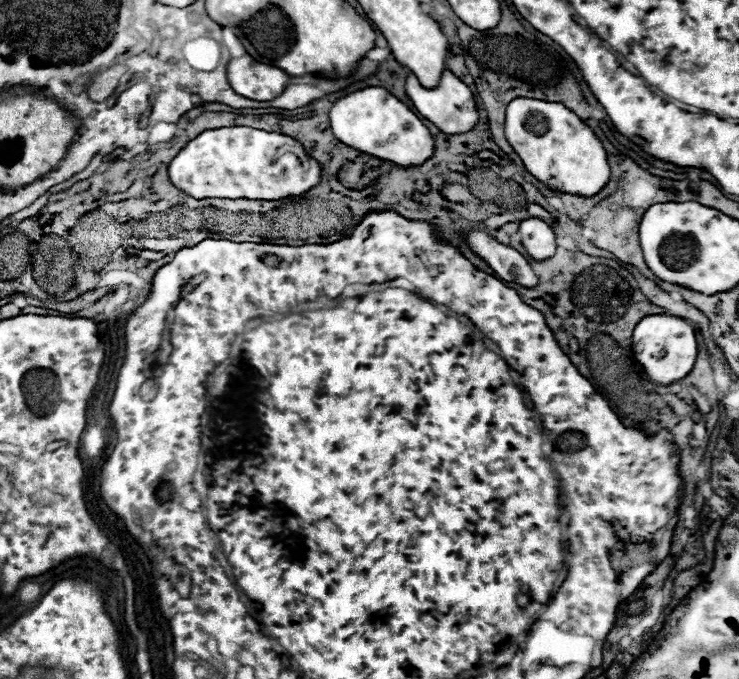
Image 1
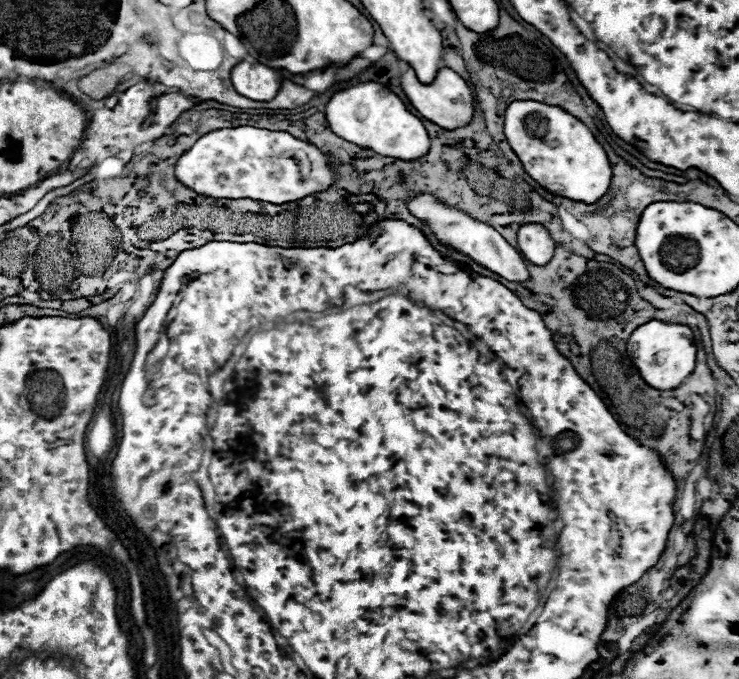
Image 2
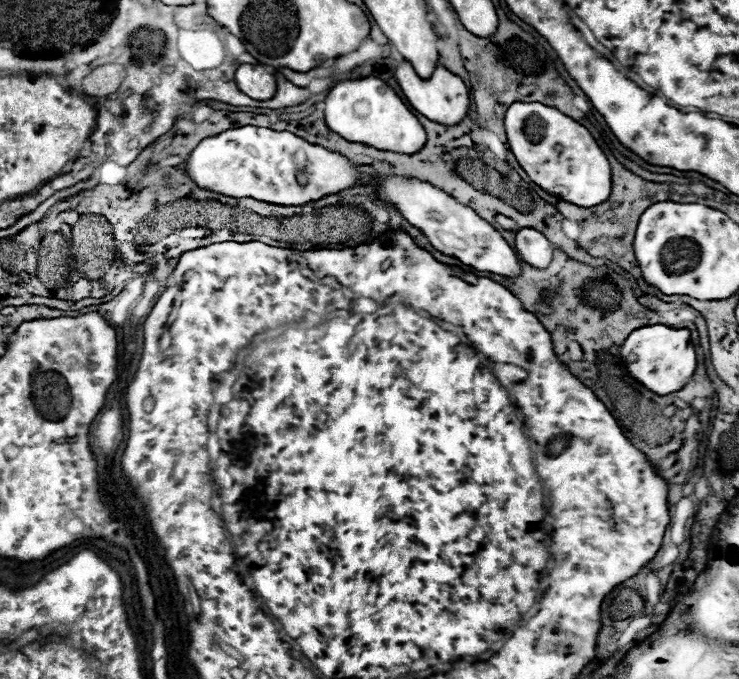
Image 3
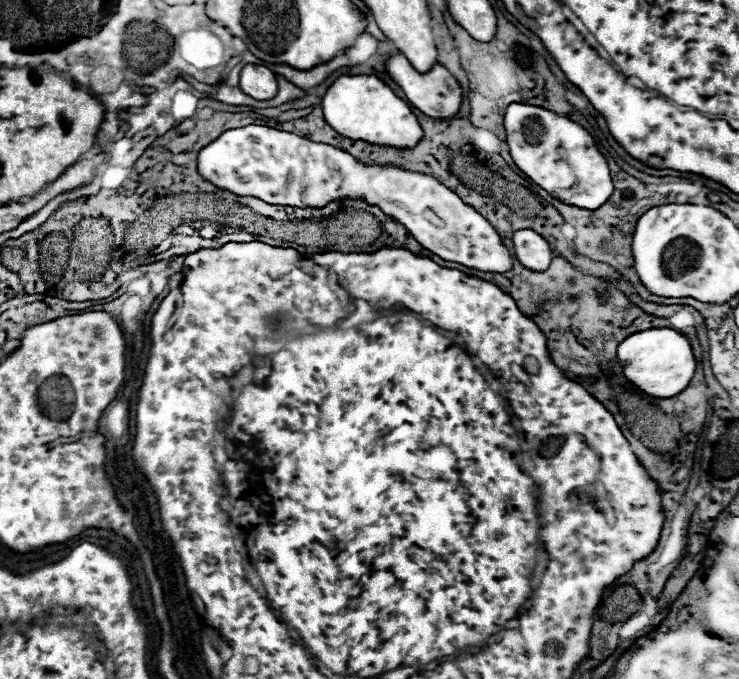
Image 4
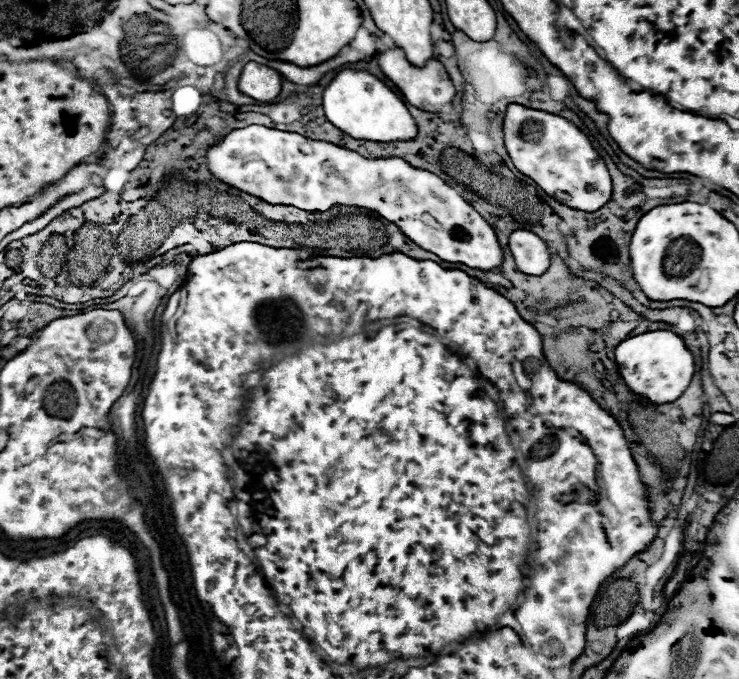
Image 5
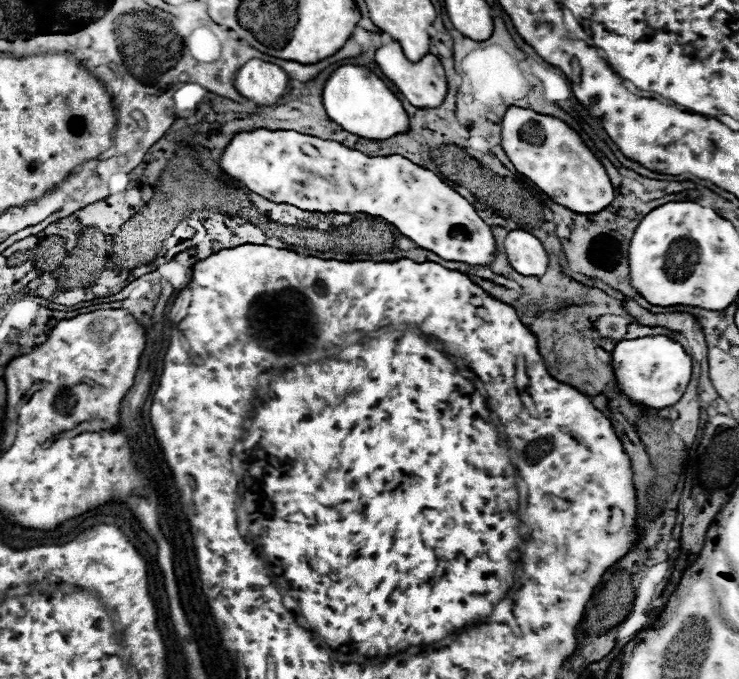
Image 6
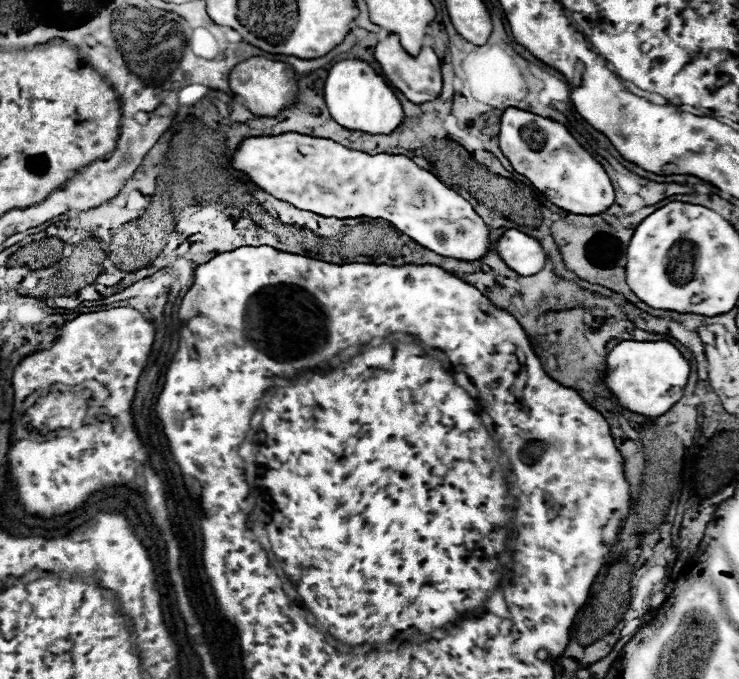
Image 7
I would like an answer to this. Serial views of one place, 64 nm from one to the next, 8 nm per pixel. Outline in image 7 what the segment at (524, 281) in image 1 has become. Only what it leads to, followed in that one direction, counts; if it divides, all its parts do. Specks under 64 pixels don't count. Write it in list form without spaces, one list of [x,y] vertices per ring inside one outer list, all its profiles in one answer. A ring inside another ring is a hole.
[[[286,132],[278,136],[244,138],[234,150],[230,166],[244,172],[260,190],[306,212],[336,218],[382,218],[414,242],[446,258],[474,262],[490,252],[490,228],[474,208],[458,192],[446,188],[432,172],[416,166],[402,154],[370,156],[328,138]],[[384,172],[388,176],[380,176],[380,180],[378,176],[374,180],[368,176]],[[454,228],[460,230],[452,234]]]

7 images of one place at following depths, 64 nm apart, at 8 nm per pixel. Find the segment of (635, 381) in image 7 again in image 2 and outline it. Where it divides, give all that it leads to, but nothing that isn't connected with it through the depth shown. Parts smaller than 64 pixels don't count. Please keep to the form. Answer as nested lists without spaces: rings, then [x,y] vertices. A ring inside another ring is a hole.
[[[650,320],[642,326],[638,326],[628,344],[626,352],[634,366],[640,370],[640,376],[658,390],[672,390],[684,382],[686,376],[694,372],[696,366],[696,344],[692,330],[684,324],[670,324],[662,320]]]

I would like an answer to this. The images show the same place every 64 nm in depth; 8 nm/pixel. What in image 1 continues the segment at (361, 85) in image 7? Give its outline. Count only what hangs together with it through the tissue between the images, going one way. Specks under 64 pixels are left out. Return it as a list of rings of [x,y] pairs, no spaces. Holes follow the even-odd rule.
[[[370,86],[340,98],[330,110],[330,128],[338,140],[350,148],[358,148],[374,158],[388,160],[402,168],[424,164],[434,156],[434,138],[422,120],[396,96],[380,86]]]

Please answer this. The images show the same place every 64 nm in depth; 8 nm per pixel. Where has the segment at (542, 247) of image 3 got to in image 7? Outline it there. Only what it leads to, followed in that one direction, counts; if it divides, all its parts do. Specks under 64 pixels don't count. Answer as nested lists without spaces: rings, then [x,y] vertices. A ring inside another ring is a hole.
[[[516,228],[506,230],[504,236],[490,248],[496,250],[506,266],[520,276],[538,274],[546,264],[546,252],[540,242]]]

